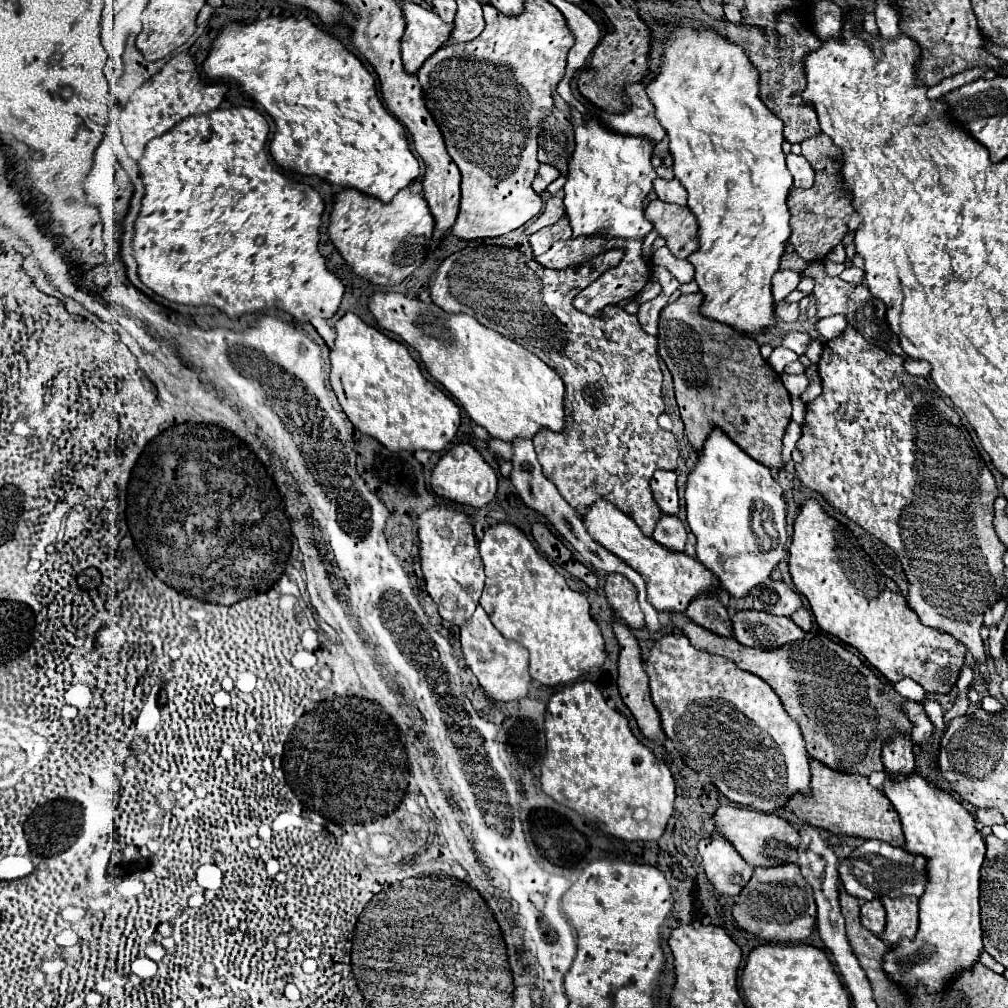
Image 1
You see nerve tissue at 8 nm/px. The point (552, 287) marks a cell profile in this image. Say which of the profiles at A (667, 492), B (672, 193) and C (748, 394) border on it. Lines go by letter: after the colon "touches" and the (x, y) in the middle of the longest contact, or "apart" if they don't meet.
A: touches (652, 492)
B: apart
C: touches (657, 347)

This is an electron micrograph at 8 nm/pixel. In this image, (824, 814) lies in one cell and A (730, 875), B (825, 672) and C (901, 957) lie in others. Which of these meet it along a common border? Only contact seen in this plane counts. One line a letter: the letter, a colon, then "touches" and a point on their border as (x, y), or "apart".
A: apart
B: touches (836, 770)
C: touches (897, 814)

